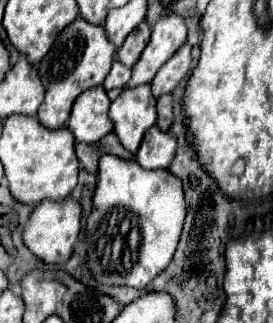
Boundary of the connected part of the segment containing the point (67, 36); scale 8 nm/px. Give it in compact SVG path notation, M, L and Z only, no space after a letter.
M76 18L70 26L66 26L56 42L52 44L50 52L42 58L38 64L38 72L42 76L42 82L46 86L46 98L42 106L38 108L38 120L46 128L60 128L66 126L70 108L76 100L76 96L92 86L100 86L110 72L112 60L114 60L116 46L110 42L104 26L88 24L84 18Z

